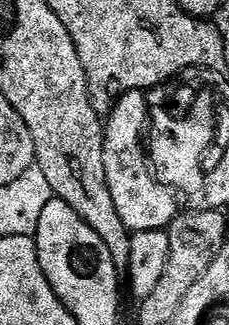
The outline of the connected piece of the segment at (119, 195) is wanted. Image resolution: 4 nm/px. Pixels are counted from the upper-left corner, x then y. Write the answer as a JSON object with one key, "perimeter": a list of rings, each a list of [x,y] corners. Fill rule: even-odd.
{"perimeter":[[[126,91],[106,116],[103,128],[103,156],[105,157],[105,181],[109,185],[109,197],[117,205],[117,213],[128,232],[162,231],[170,227],[181,210],[175,200],[176,192],[159,183],[145,150],[145,132],[149,126],[149,102],[143,91]]]}

